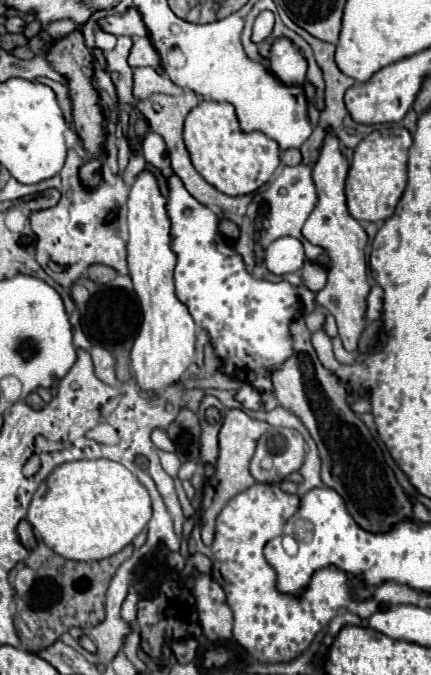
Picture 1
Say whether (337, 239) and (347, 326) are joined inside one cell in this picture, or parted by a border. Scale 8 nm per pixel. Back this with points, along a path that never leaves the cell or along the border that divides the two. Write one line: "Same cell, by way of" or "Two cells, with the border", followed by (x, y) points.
Same cell, by way of (337, 274)

